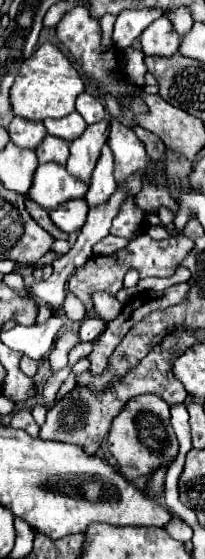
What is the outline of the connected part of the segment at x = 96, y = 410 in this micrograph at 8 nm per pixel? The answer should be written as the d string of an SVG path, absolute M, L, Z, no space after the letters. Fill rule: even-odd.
M174 333L174 345L170 349L162 349L162 347L154 347L134 369L130 369L124 377L116 379L104 393L94 393L84 385L76 385L70 393L66 393L60 401L56 401L48 413L46 413L46 423L40 429L40 439L50 439L50 441L62 441L62 443L74 443L78 447L82 447L86 453L96 453L96 449L100 447L102 439L108 435L112 419L122 411L122 407L138 395L144 393L152 393L162 397L168 405L178 405L184 403L188 393L184 389L184 385L172 375L172 363L174 357L178 355L178 351L182 351L182 347L186 347L182 335Z

